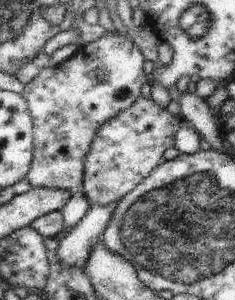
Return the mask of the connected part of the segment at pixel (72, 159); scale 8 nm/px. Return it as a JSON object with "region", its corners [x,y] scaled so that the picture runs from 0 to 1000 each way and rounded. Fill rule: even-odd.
{"region":[[[498,80],[494,107],[451,103],[451,120],[404,133],[374,153],[336,157],[298,190],[234,223],[179,230],[115,280],[94,313],[140,377],[145,397],[145,533],[106,593],[132,627],[221,627],[306,633],[315,620],[357,610],[362,533],[391,493],[417,433],[434,413],[494,393],[511,373],[570,353],[570,340],[604,320],[604,293],[630,267],[613,233],[621,193],[600,160]]]}

